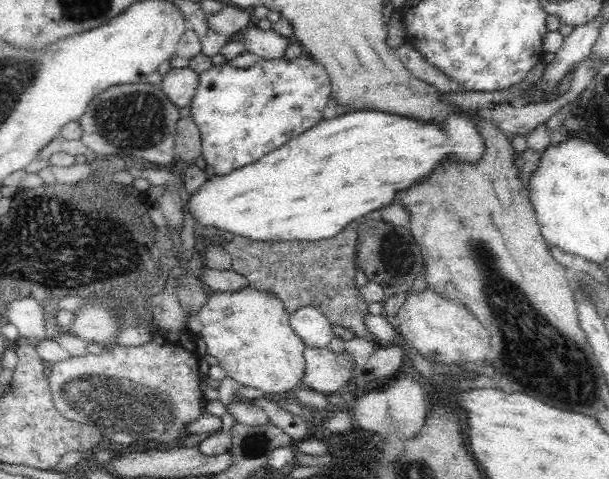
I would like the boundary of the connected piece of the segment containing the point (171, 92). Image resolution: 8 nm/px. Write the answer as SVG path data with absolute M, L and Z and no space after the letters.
M171 68L163 76L160 84L162 92L167 96L177 109L190 104L195 96L195 89L199 86L199 74L194 70L185 68Z

